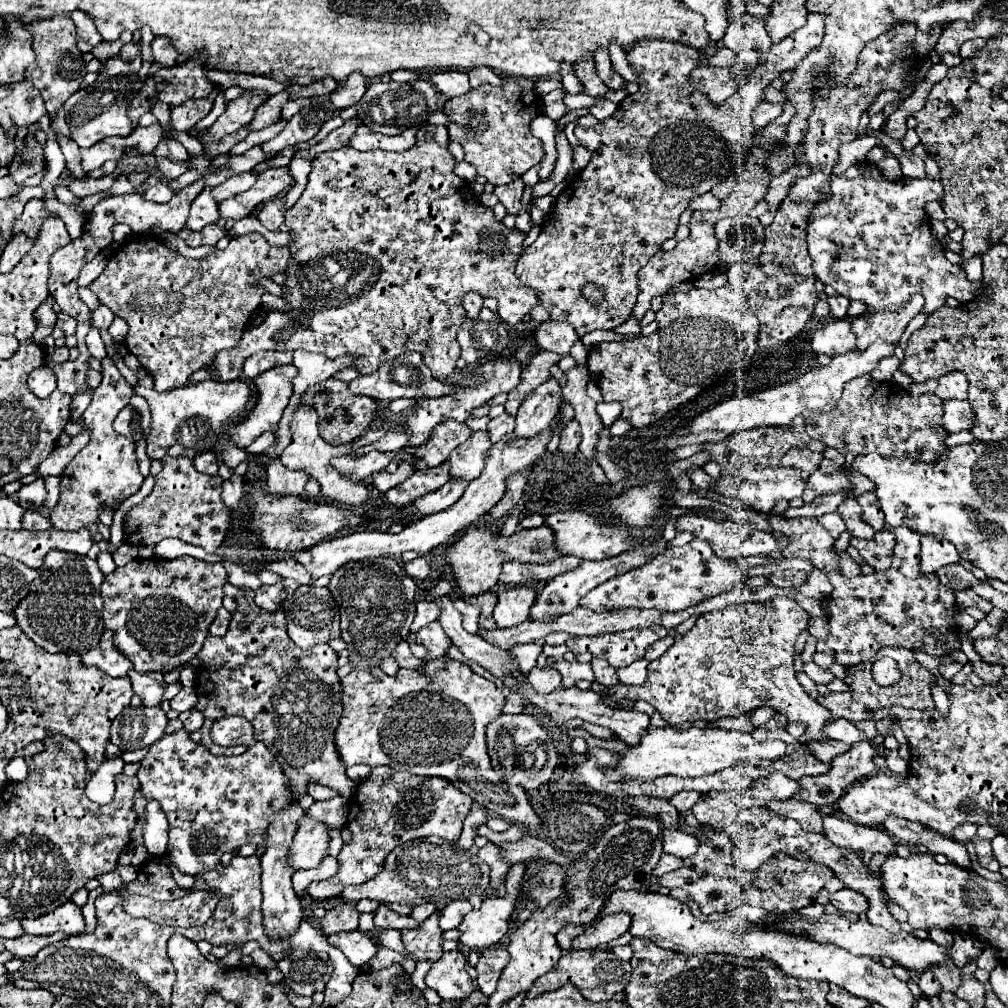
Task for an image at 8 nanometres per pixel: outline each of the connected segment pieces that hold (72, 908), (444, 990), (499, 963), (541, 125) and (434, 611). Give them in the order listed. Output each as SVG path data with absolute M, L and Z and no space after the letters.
M66 902L64 906L58 906L56 910L38 916L38 918L24 918L20 920L22 928L26 934L54 934L58 930L66 932L68 936L72 934L82 934L84 932L84 918L80 908L74 902Z
M460 950L444 952L442 960L426 974L426 986L442 998L464 1000L472 992L472 980L466 972L466 956Z
M486 948L480 954L480 962L476 964L478 972L478 986L482 994L490 996L496 990L496 982L504 970L504 966L510 962L510 954L504 948Z
M538 114L530 122L530 130L532 130L532 136L536 136L542 142L542 148L546 152L542 168L540 168L540 180L546 180L552 174L552 168L554 168L554 162L556 162L556 156L558 156L556 140L554 140L556 122L552 122L552 118L548 118L546 114Z
M426 600L424 602L418 602L416 604L416 618L414 618L410 630L416 632L422 626L428 626L430 622L434 622L438 618L440 618L440 608L436 606L436 602L426 602Z

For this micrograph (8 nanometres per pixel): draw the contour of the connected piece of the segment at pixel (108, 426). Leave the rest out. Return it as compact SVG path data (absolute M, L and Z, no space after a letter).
M100 386L92 392L92 402L86 410L86 428L90 430L90 442L62 472L60 504L50 514L50 520L58 530L80 530L92 522L98 522L102 508L114 512L116 506L136 494L144 482L144 476L138 470L134 442L116 434L112 422L106 418L106 392L100 390Z

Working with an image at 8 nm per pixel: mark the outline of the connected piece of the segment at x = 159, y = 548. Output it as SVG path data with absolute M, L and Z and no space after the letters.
M166 538L157 543L154 548L154 553L156 557L164 559L174 559L183 555L190 555L211 563L223 562L224 566L229 567L228 561L221 560L215 554L208 554L201 547L184 543L175 538Z

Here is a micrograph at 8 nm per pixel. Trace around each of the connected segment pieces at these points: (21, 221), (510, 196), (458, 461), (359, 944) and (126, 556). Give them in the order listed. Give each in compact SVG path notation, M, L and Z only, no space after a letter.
M32 198L32 200L26 202L24 212L20 214L20 218L16 220L16 226L12 230L14 230L14 234L24 232L30 238L36 238L38 232L40 232L40 228L42 228L42 222L48 220L48 218L56 218L56 214L52 214L44 206L44 200L42 198Z
M518 176L510 184L506 184L506 186L494 186L494 194L506 206L508 214L516 214L520 210L522 190L524 190L524 182Z
M474 432L464 444L460 444L448 458L450 476L474 480L480 476L486 460L486 452L492 448L488 432Z
M360 930L354 932L340 932L340 934L332 934L330 938L326 938L332 946L340 948L346 958L354 964L354 966L362 966L366 964L374 954L376 954L376 944Z
M122 544L122 546L112 554L112 558L114 558L114 562L116 562L118 566L126 566L130 560L136 558L136 556L132 556L132 544Z

